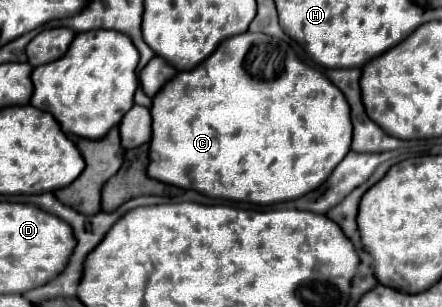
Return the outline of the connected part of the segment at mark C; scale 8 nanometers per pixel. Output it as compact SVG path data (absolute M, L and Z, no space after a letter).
M250 31L222 41L216 47L216 51L206 61L202 61L196 69L176 73L176 77L172 77L172 81L168 81L160 89L160 93L156 93L156 97L152 99L150 113L152 113L152 141L150 141L148 177L162 181L162 183L182 187L182 189L196 189L196 191L202 191L212 197L248 201L248 203L256 203L256 205L272 205L272 203L280 203L280 201L292 201L292 199L298 199L304 193L310 193L312 189L320 187L326 181L326 177L334 171L334 167L346 157L346 153L350 151L350 141L352 141L350 105L348 105L344 93L340 93L340 89L336 89L336 85L332 85L332 81L324 73L304 65L296 57L294 49L288 43L284 43L282 39L270 37L264 33L250 33Z

